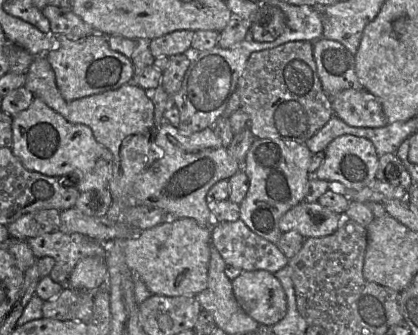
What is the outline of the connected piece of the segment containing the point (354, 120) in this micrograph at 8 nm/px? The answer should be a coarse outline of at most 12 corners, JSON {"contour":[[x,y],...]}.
{"contour":[[366,89],[330,98],[333,114],[352,127],[388,125]]}

